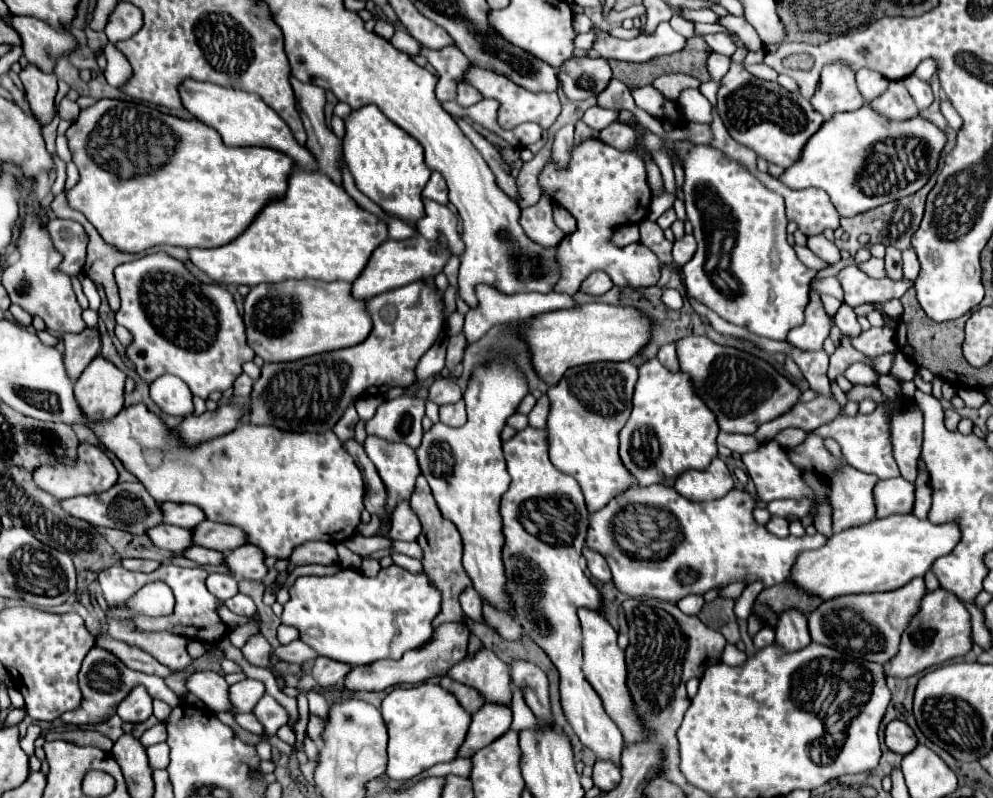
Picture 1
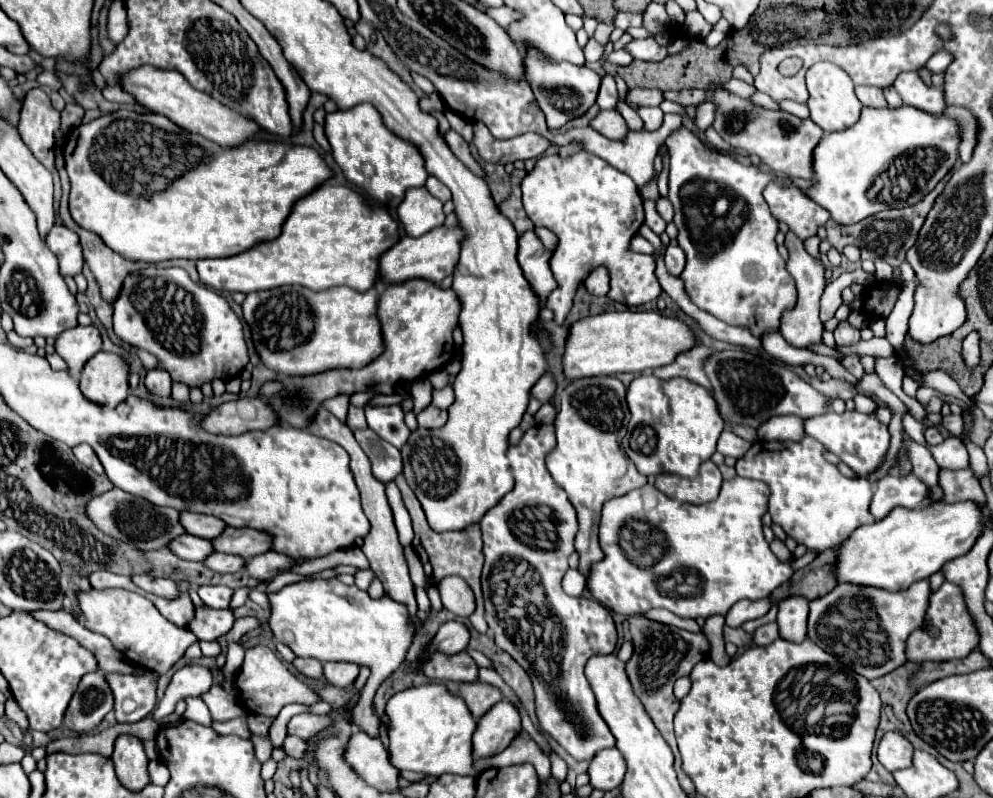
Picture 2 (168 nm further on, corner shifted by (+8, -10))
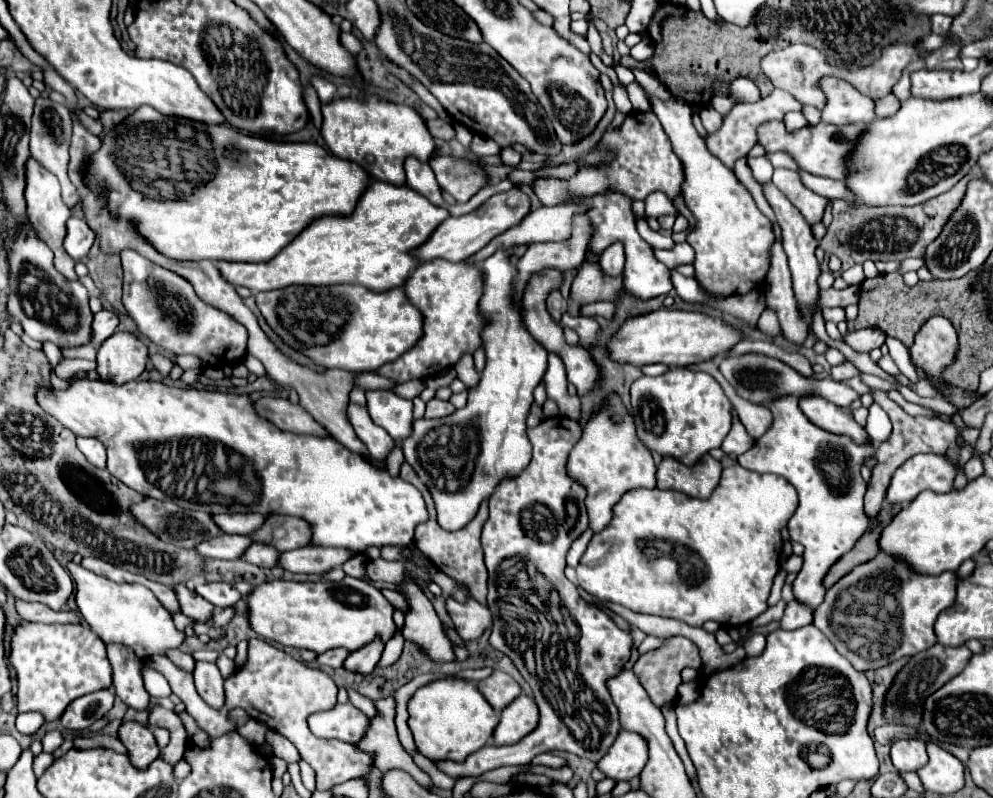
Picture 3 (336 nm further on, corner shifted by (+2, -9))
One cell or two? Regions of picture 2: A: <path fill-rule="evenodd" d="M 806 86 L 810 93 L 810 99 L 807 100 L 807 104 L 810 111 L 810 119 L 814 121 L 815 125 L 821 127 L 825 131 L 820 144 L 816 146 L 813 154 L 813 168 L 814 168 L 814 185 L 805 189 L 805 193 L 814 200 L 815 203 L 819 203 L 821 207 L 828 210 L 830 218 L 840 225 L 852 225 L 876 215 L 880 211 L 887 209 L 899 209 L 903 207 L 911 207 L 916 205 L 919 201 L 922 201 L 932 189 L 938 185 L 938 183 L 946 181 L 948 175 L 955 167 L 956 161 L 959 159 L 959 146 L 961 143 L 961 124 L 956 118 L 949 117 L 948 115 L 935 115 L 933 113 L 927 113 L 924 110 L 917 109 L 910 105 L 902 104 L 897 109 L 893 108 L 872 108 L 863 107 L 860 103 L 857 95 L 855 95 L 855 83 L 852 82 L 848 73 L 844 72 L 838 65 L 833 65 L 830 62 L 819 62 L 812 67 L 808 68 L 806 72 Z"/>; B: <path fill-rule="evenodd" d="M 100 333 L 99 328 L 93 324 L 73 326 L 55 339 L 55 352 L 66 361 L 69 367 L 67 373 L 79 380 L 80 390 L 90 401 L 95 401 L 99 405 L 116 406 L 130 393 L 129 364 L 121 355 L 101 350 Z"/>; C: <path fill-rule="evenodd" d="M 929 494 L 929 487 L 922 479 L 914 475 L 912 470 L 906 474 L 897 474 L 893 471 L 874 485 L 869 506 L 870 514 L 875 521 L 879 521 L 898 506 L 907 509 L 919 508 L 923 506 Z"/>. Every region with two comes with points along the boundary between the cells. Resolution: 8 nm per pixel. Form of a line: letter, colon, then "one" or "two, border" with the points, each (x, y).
A: two, border (863, 107), (859, 117), (853, 124), (840, 130), (825, 133)
B: two, border (101, 350), (98, 350), (82, 366), (79, 379)
C: one

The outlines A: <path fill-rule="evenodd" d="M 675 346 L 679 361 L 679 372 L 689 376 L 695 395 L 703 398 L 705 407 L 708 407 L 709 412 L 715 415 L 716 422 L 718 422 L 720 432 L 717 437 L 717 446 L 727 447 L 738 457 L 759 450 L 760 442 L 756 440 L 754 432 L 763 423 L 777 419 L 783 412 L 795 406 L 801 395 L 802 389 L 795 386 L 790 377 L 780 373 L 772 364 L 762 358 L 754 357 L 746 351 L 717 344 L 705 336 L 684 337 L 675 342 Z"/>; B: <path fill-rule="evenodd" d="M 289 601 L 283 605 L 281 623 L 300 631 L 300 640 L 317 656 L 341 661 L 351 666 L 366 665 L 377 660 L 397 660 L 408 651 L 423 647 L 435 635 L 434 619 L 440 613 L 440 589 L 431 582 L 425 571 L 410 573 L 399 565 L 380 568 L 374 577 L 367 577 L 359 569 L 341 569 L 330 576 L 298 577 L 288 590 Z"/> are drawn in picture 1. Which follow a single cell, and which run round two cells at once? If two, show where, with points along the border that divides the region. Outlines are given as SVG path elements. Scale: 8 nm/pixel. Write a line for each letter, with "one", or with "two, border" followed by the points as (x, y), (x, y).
A: two, border (720, 432), (737, 433), (753, 434)
B: one

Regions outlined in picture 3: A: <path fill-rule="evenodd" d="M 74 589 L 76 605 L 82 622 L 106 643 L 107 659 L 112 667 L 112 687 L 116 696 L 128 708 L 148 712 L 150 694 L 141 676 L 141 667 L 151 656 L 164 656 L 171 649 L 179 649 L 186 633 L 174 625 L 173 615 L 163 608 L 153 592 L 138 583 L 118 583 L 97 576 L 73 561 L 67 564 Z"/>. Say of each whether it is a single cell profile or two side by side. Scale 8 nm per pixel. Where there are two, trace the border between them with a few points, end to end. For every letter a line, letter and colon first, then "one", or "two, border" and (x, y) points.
A: two, border (106, 645), (108, 643), (126, 645), (143, 662)

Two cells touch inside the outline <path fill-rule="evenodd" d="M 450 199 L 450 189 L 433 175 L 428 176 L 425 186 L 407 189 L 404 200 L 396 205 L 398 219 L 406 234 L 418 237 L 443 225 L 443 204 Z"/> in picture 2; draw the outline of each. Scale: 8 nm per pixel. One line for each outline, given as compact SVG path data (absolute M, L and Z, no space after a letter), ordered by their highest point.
M429 175L425 183L426 190L432 194L433 197L440 200L442 204L452 199L452 193L450 189L442 183L436 176Z
M425 186L407 189L404 200L396 205L398 219L407 235L418 237L445 223L443 204Z

